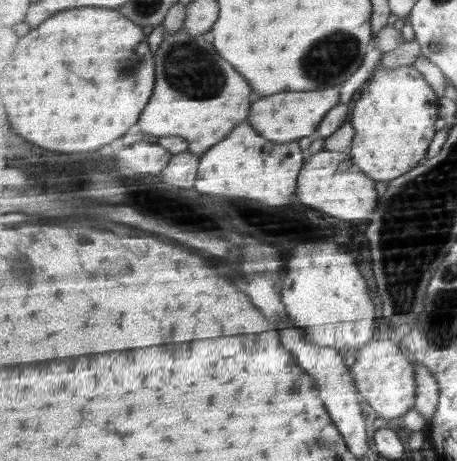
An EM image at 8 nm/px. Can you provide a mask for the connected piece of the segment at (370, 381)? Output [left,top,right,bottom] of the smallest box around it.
[354,337,419,421]

